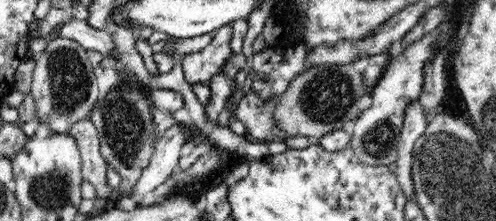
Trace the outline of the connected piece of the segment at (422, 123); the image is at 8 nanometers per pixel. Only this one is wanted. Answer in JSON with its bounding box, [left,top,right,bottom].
[395,103,436,201]

